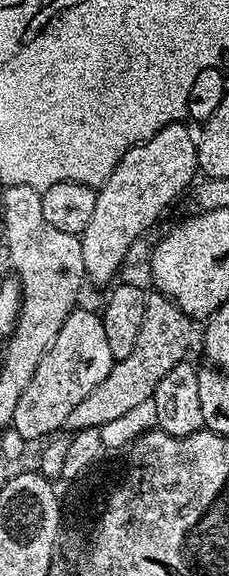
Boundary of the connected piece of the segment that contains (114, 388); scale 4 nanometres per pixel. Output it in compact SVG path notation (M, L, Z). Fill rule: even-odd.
M154 303L147 309L147 316L137 341L134 342L134 349L126 358L115 361L120 368L112 365L116 372L110 370L94 390L90 390L92 396L86 394L82 402L78 402L80 408L74 406L76 412L71 411L72 420L66 418L63 427L69 433L75 434L81 428L95 428L101 424L108 423L114 418L121 417L126 410L133 409L134 406L141 405L146 399L150 399L155 394L155 388L159 380L177 363L183 359L184 340L191 330L193 321L185 316L183 312L167 303Z

